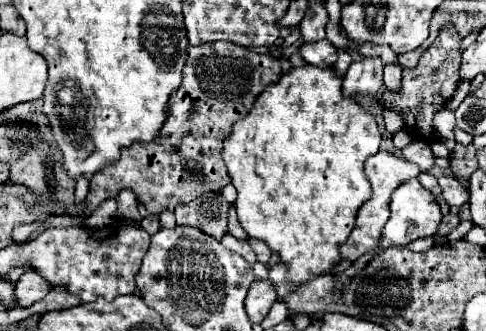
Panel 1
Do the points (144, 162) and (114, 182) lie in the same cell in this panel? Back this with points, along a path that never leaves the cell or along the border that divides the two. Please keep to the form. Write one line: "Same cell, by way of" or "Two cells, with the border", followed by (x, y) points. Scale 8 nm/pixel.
Same cell, by way of (119, 171)

